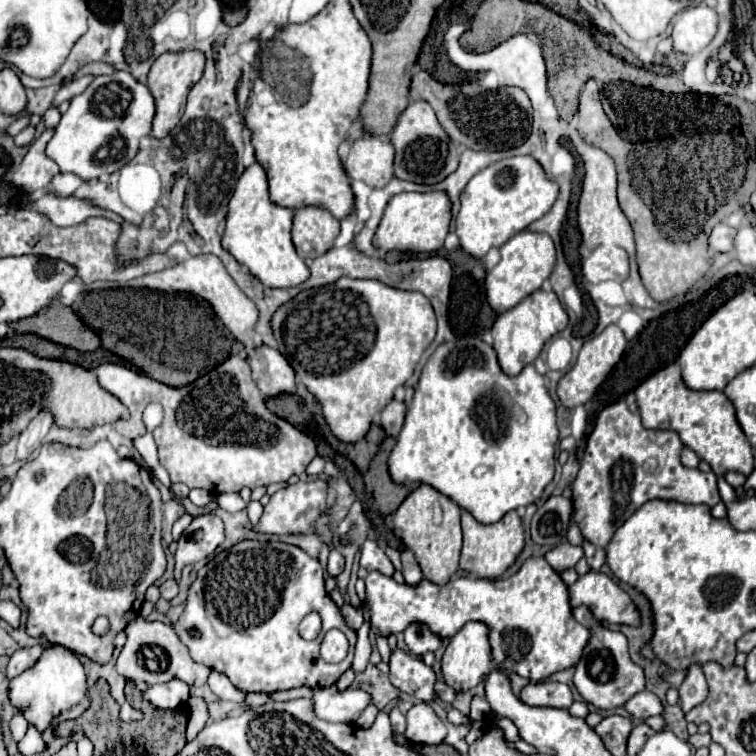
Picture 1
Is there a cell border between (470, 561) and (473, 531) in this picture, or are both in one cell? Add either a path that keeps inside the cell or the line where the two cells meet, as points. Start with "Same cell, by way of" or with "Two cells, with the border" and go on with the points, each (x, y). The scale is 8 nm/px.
Same cell, by way of (473, 546)

